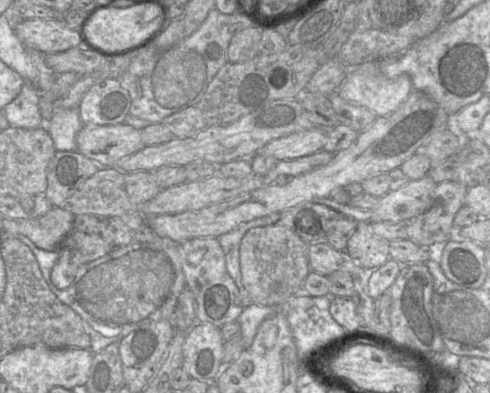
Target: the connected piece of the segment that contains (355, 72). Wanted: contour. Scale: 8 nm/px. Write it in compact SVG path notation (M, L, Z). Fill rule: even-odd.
M371 61L350 69L337 93L344 100L366 107L374 112L377 117L381 117L395 111L412 91L413 87L408 75L403 74L393 79L387 78L381 72L379 62Z

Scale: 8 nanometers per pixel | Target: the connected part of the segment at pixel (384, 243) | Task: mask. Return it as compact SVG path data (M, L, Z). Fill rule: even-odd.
M358 223L348 236L346 251L368 273L382 266L389 257L389 241L373 233L370 223Z

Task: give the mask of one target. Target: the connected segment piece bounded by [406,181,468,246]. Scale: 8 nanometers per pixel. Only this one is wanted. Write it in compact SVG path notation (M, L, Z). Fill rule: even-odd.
M456 181L437 183L425 210L406 222L407 239L421 246L447 242L454 216L465 205L467 190Z

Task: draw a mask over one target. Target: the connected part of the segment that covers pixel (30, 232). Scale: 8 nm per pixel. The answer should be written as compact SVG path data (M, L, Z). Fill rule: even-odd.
M53 207L38 218L3 218L3 228L13 234L22 234L38 248L45 251L59 251L65 237L74 229L72 213L60 207Z

